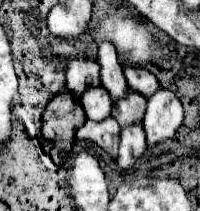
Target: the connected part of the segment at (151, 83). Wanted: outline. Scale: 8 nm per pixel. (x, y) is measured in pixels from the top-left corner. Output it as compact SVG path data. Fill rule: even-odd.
M125 67L125 79L127 79L127 85L131 91L137 91L139 95L143 97L149 97L153 95L153 91L159 89L159 83L157 83L157 77L153 73L149 73L147 69L143 67Z

